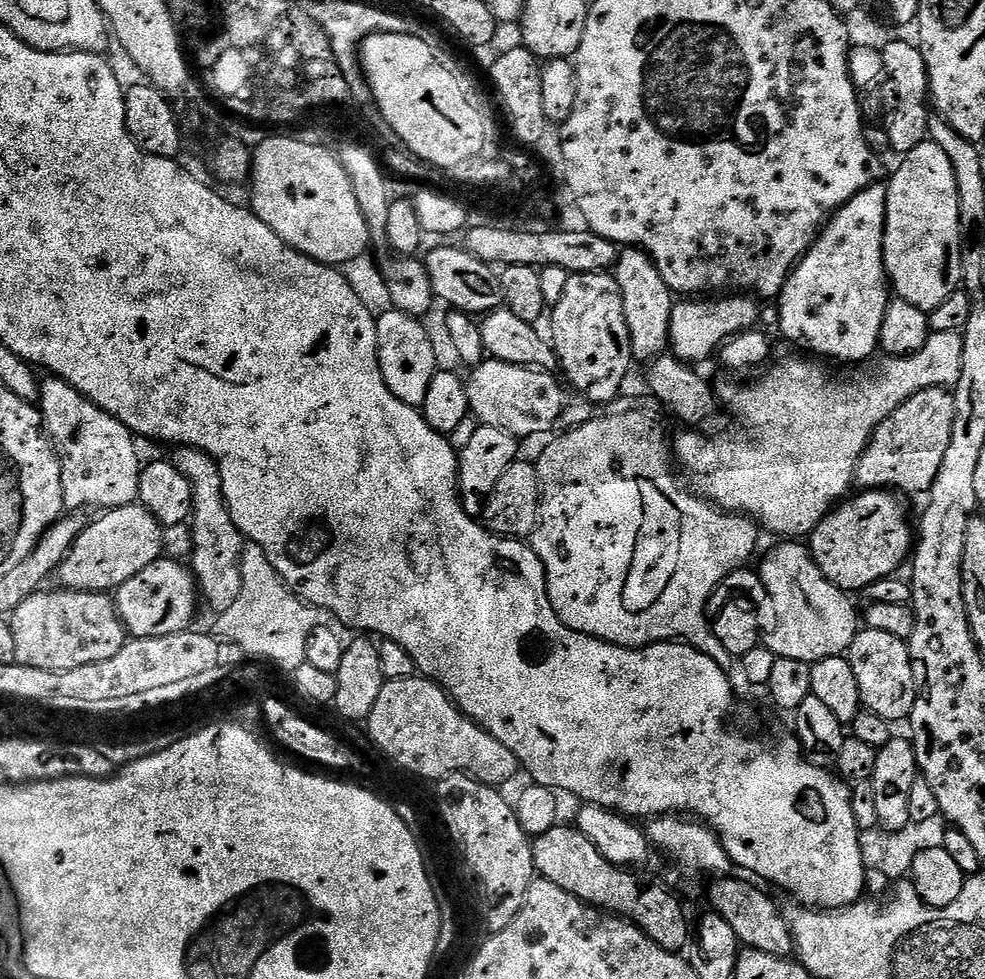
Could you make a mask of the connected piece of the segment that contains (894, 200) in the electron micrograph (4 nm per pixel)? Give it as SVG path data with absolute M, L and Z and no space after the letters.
M931 142L920 144L914 151L907 153L903 157L904 160L900 164L900 169L892 176L892 181L887 181L886 187L888 197L886 198L886 210L884 211L884 268L888 272L888 283L891 291L897 297L906 302L910 302L910 306L918 306L918 310L926 313L932 313L935 308L940 306L942 302L946 302L946 298L950 298L950 294L954 294L961 287L961 254L960 254L960 227L958 226L958 182L954 182L954 166L950 166L950 158L946 158L946 154L938 146L934 146Z

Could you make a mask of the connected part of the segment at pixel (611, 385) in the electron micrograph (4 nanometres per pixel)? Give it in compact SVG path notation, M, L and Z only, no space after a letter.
M608 272L569 275L566 291L551 309L552 336L559 367L568 375L567 383L581 392L583 399L596 406L605 406L621 395L620 387L634 367L632 339L626 326L622 294L615 275Z

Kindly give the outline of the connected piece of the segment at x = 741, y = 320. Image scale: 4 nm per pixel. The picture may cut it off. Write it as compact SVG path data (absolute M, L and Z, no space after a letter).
M724 294L721 296L724 296L721 300L684 298L681 299L684 300L681 304L680 301L673 303L668 335L671 355L685 362L697 362L696 360L704 360L707 356L715 357L732 337L757 327L756 319L760 316L759 306L761 305L751 295Z

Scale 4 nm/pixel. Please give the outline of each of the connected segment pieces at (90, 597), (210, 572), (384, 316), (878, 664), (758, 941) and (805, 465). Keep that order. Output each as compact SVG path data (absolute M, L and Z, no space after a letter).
M67 586L57 587L57 592L41 590L35 592L22 606L18 606L10 617L14 634L14 654L17 664L34 666L38 670L74 670L74 666L86 666L114 658L126 642L126 629L116 612L116 602L103 592L82 592Z
M176 446L171 449L170 462L175 466L192 486L192 561L190 567L197 579L198 592L219 614L230 610L242 590L242 550L245 539L234 526L234 518L224 501L224 487L220 477L220 466L212 456L207 456L197 448Z
M395 310L387 311L379 313L376 321L376 349L382 378L402 402L411 408L420 408L426 402L426 390L430 390L430 382L438 371L436 348L417 317Z
M864 626L857 631L854 642L850 642L846 659L850 662L854 679L858 682L861 705L867 711L878 714L889 722L907 721L911 717L918 695L918 681L914 678L905 640L894 638L894 634L885 634L883 630Z
M716 878L711 881L712 889L709 890L708 896L712 899L711 907L722 918L726 918L726 922L730 922L730 926L734 929L734 934L740 940L741 945L751 946L762 950L766 954L774 954L775 956L791 957L794 952L792 943L792 929L786 919L785 913L780 913L780 908L763 892L763 887L755 888L752 884L747 884L744 880L724 880L728 878Z
M932 332L922 350L909 356L889 356L881 368L857 380L839 380L819 368L816 365L819 363L812 358L773 363L757 384L732 388L722 396L723 403L724 400L728 403L729 410L752 440L711 440L708 436L699 436L696 433L699 431L684 430L680 441L674 444L675 463L680 463L692 475L695 491L717 508L752 517L765 533L780 536L776 538L811 537L824 517L849 495L848 487L853 487L860 456L877 426L890 418L902 402L922 390L955 389L958 374L962 374L963 341L960 332Z

